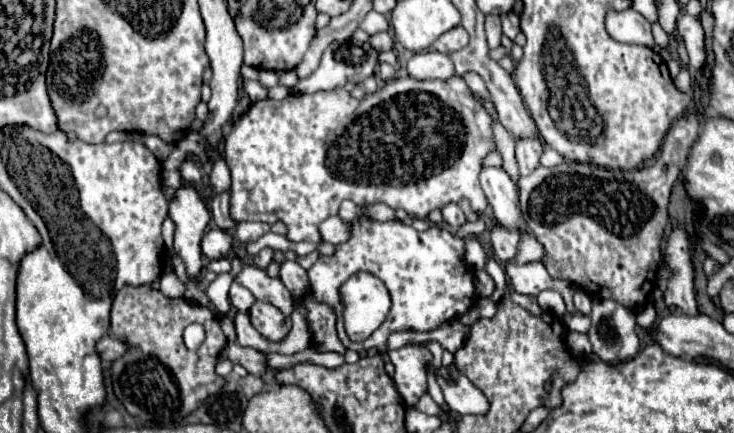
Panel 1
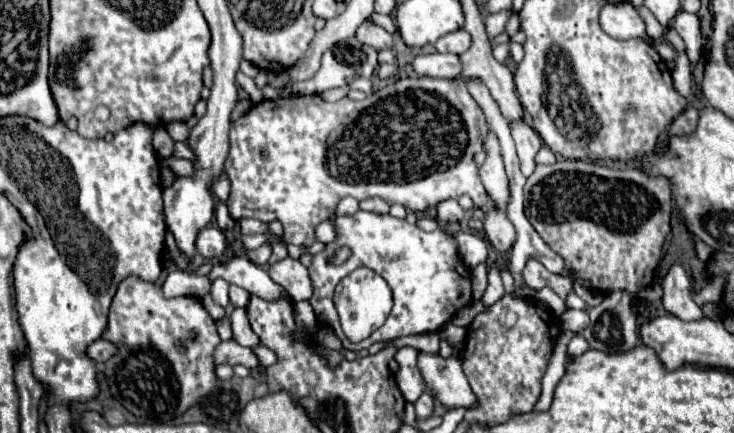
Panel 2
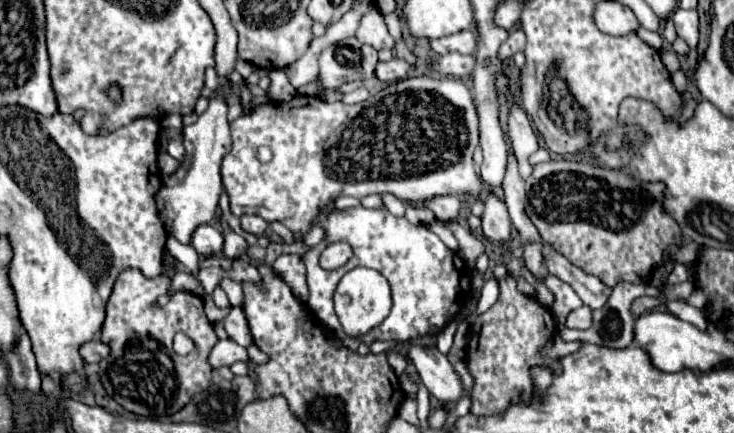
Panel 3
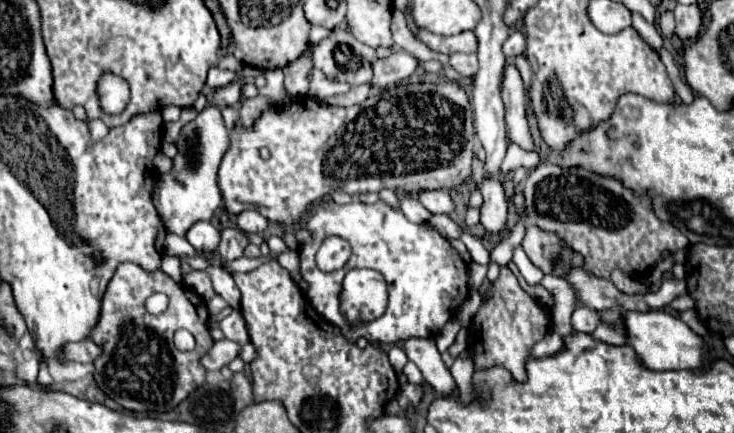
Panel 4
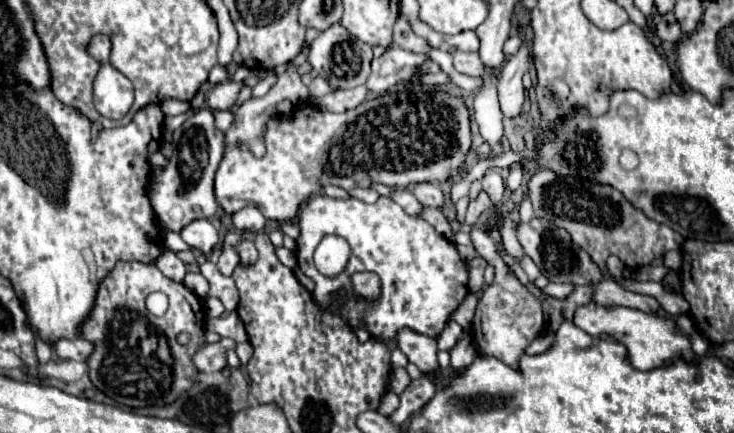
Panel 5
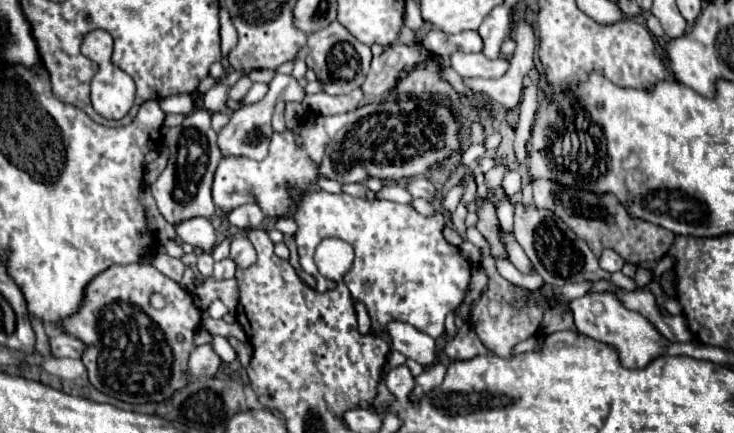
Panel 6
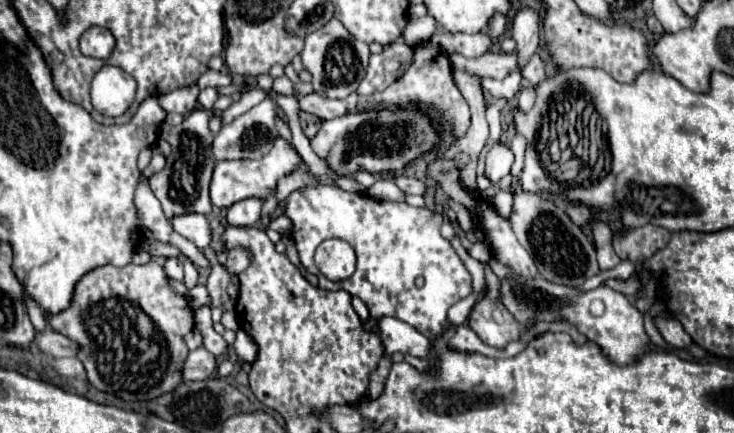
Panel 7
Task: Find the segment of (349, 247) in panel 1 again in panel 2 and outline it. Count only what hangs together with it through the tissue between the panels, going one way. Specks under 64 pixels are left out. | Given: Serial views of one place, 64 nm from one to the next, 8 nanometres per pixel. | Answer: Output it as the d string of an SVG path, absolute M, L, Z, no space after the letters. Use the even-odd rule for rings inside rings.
M358 210L350 216L336 216L334 218L336 228L336 240L326 244L326 248L318 254L314 254L312 264L308 266L310 280L314 294L310 298L310 304L316 312L316 318L320 324L330 326L336 336L342 340L346 350L358 352L360 346L370 346L376 342L376 332L370 334L364 342L350 342L338 322L336 308L332 304L332 294L340 278L350 274L354 268L366 266L378 272L394 294L394 308L380 328L380 340L392 340L394 336L410 336L410 334L426 334L426 332L438 332L460 308L464 308L472 300L470 290L470 270L468 266L458 258L458 244L454 238L450 238L444 232L424 232L414 224L408 224L406 220L394 218L390 214L376 214L376 212L364 212ZM340 246L352 248L352 256L342 266L332 266L328 262L330 252L334 252Z

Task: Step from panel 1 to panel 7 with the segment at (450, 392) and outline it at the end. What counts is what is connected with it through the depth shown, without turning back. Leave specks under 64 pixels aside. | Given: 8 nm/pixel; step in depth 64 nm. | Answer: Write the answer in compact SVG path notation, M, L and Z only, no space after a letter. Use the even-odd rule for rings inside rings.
M384 316L378 320L376 324L384 352L390 356L394 352L402 352L402 354L412 354L412 356L420 356L426 358L430 354L430 340L426 336L422 336L418 330L414 330L410 324L392 318L392 316Z

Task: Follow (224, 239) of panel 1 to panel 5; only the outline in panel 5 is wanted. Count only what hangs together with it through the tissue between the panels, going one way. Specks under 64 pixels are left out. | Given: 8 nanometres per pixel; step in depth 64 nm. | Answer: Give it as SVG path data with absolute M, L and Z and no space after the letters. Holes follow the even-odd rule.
M204 218L194 220L188 226L184 226L182 232L180 232L180 236L182 236L182 240L188 246L200 250L202 254L210 254L214 250L214 246L218 244L218 232L216 232L216 228L208 220L204 220Z

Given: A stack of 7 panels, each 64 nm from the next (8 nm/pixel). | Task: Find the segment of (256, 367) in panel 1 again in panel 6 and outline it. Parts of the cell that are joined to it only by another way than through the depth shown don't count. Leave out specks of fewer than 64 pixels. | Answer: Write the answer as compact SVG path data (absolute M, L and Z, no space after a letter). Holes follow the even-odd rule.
M204 344L194 348L194 352L190 354L188 360L188 378L200 378L200 376L216 376L220 370L222 360L218 358L218 354L214 354L214 350Z

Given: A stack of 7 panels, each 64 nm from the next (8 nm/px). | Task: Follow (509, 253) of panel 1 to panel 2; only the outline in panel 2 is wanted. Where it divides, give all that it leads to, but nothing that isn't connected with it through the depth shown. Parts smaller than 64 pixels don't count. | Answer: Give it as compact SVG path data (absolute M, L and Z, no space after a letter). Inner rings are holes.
M492 208L486 212L486 218L484 218L484 232L490 240L490 244L498 250L498 252L508 252L514 238L516 238L516 232L514 232L514 226L512 222L508 220L506 212L500 212L500 208Z

